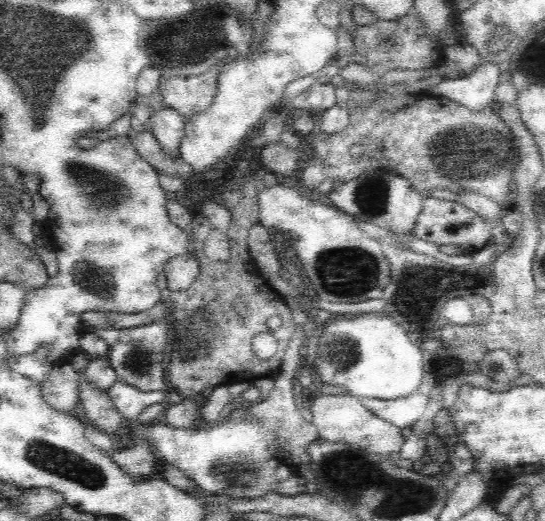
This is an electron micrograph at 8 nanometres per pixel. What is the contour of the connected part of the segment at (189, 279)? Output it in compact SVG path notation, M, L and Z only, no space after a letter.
M183 253L169 263L165 263L165 275L167 275L167 289L171 291L183 291L187 289L199 273L199 259L193 253Z

